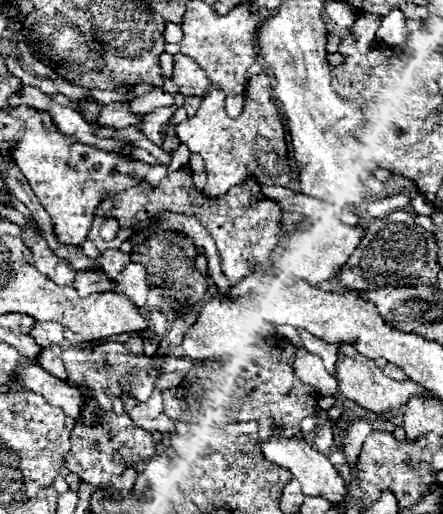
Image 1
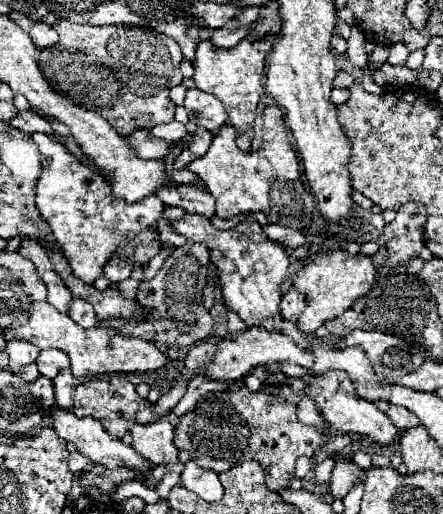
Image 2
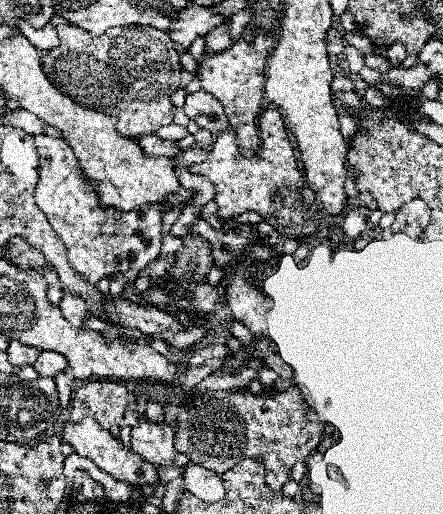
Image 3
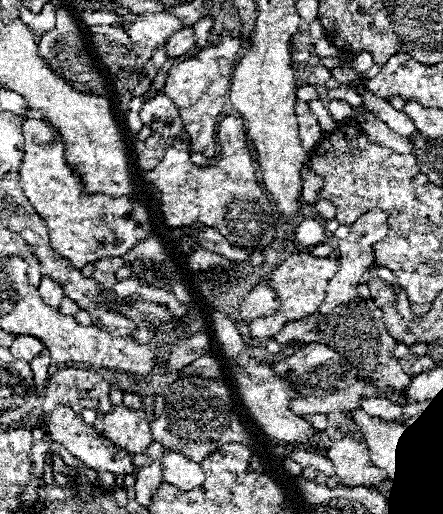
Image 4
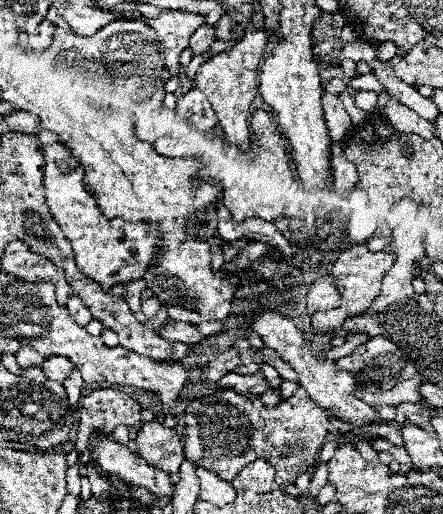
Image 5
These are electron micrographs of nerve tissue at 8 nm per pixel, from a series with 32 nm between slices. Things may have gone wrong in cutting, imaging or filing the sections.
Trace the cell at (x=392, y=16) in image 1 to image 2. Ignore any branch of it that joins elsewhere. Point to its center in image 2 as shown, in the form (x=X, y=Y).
(x=399, y=53)

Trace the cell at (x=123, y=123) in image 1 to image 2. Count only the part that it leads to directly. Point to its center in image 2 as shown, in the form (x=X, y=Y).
(x=146, y=145)

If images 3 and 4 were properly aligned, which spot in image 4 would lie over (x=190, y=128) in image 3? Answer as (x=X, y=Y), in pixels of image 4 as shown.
(x=142, y=134)

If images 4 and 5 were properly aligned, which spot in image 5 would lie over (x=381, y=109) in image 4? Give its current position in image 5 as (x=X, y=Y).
(x=407, y=96)

